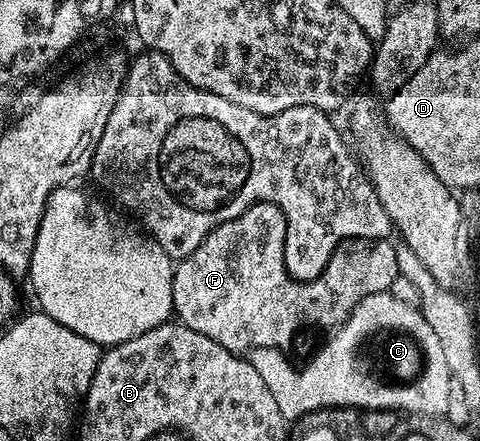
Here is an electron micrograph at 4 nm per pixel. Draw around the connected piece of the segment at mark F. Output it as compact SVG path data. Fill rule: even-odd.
M257 203L249 207L240 217L232 217L232 221L212 229L212 233L208 233L204 237L204 241L200 241L197 249L188 258L181 260L175 266L174 280L172 281L172 301L174 302L173 314L176 316L177 322L184 324L188 329L196 329L196 333L204 333L204 337L212 337L212 341L224 345L224 349L235 353L249 353L255 347L286 349L286 346L293 341L294 334L301 327L330 327L329 329L337 329L349 317L352 309L361 299L368 297L372 293L389 291L390 286L393 284L393 279L399 275L396 263L396 249L390 239L348 239L346 242L341 243L332 253L332 257L328 261L324 273L320 273L320 277L316 277L310 283L299 283L291 279L284 270L284 239L280 234L279 223L280 212L278 208L271 203Z

